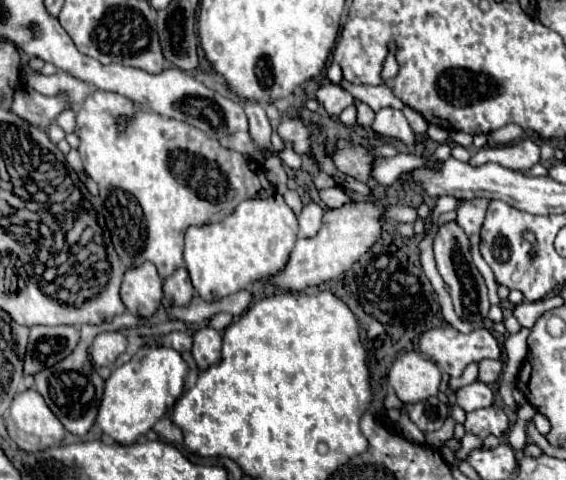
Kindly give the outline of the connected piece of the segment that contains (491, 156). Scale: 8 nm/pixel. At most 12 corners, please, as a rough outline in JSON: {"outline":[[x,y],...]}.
{"outline":[[531,140],[509,146],[485,146],[469,164],[497,162],[525,172],[539,162]]}

